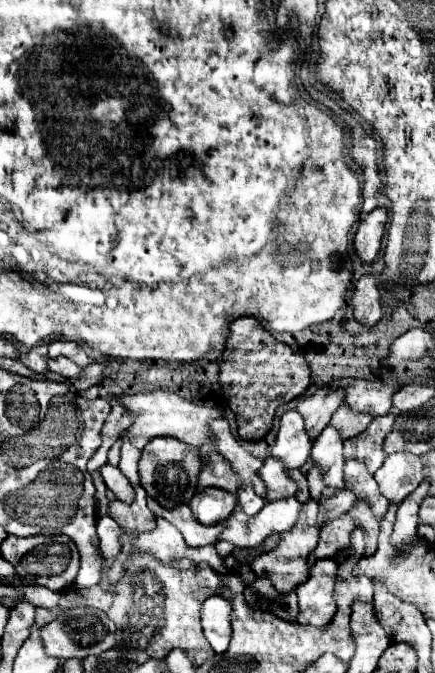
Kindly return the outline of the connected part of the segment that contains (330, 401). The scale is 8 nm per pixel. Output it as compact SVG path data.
M324 387L324 389L318 389L314 395L304 397L296 405L296 411L304 417L304 425L312 441L318 437L318 433L322 433L322 429L330 423L330 417L334 415L334 411L342 405L342 395L344 395L342 389L328 391Z

